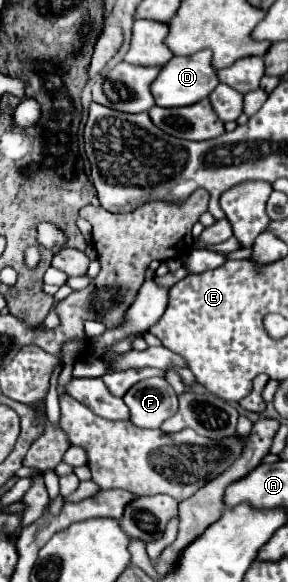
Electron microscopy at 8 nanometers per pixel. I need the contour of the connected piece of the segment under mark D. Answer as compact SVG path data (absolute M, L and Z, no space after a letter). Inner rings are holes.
M200 50L192 56L174 56L154 80L152 96L160 108L182 108L208 98L218 84L220 80L212 66L212 50Z

